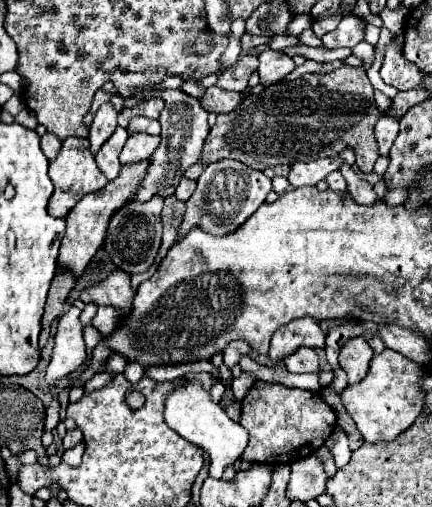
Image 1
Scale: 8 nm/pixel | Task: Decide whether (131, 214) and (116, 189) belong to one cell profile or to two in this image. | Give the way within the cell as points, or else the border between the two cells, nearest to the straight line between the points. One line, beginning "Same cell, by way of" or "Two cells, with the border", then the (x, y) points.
Two cells, with the border (103, 248), (112, 215), (129, 201)

